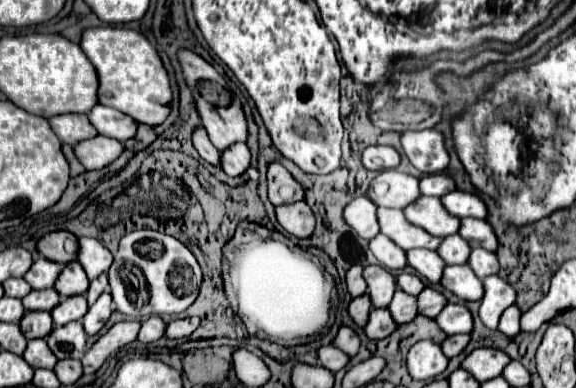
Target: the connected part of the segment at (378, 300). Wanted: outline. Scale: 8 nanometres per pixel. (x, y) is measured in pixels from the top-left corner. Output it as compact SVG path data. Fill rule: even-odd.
M366 267L364 279L368 281L368 295L374 307L388 307L396 291L396 277L386 267Z

